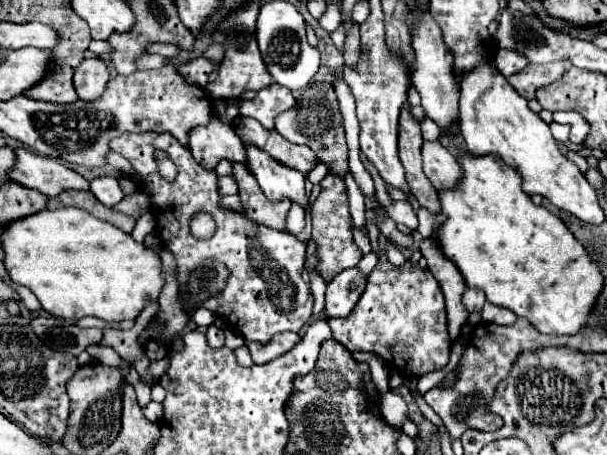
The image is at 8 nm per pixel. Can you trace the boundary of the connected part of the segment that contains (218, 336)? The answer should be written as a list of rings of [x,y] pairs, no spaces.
[[[214,324],[208,328],[206,338],[208,338],[208,344],[210,344],[214,350],[218,350],[218,348],[224,346],[224,332],[222,332],[218,326],[214,326]]]

